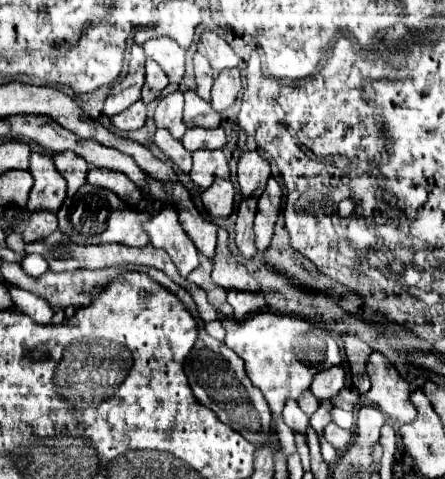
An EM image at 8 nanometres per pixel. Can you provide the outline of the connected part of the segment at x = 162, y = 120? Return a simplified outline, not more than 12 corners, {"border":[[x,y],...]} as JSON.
{"border":[[170,93],[158,101],[154,121],[180,137],[182,119],[182,93]]}

